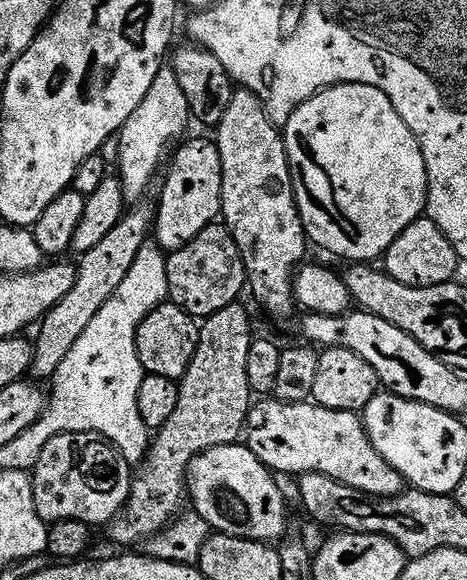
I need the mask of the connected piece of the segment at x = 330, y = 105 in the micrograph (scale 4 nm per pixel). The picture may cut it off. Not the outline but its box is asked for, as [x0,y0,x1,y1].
[283,84,425,266]

